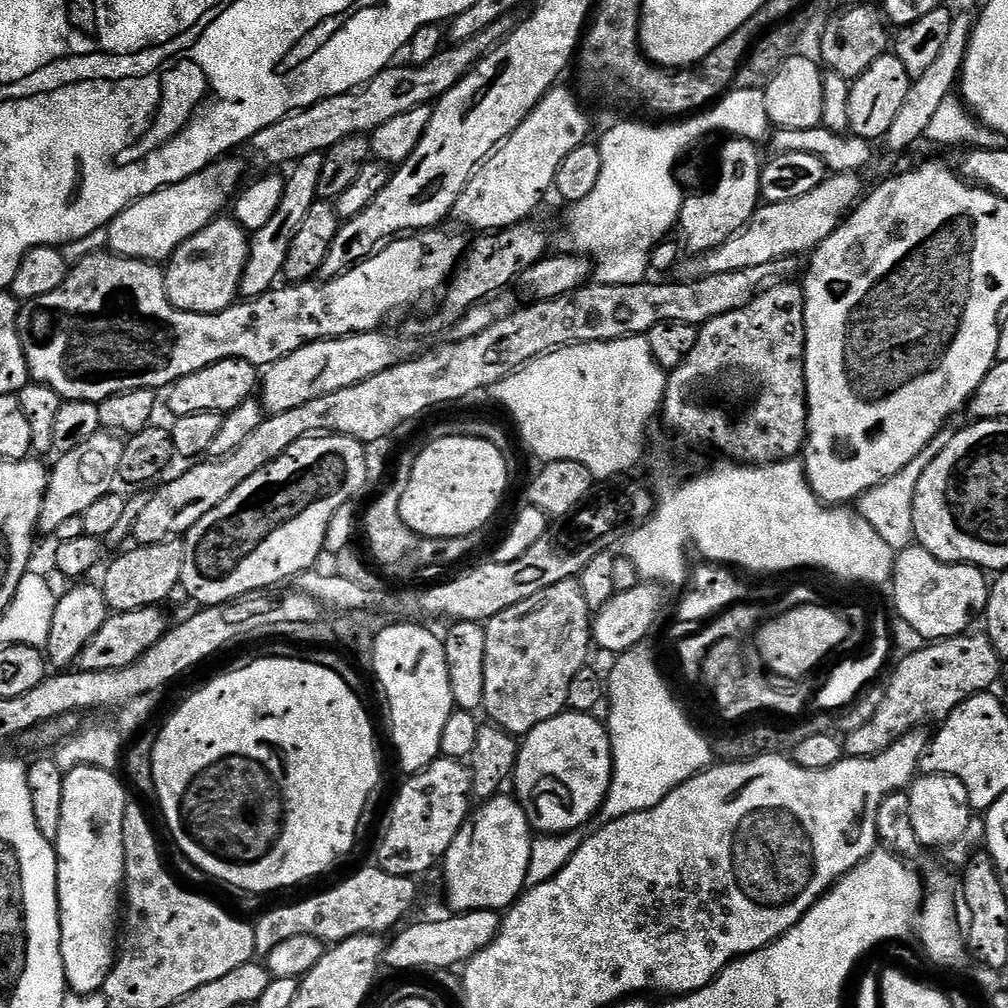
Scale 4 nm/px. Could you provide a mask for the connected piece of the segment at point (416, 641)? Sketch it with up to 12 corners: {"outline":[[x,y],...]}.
{"outline":[[420,622],[375,633],[404,774],[441,755],[454,711],[444,641]]}

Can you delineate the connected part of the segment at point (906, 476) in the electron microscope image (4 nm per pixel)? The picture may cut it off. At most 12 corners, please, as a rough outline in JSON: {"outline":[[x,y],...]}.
{"outline":[[956,413],[898,474],[856,501],[894,552],[913,545],[914,496],[968,425]]}

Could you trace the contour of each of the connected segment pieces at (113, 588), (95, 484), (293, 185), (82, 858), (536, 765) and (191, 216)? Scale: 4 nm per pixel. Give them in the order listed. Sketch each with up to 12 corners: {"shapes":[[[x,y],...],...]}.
{"shapes":[[[183,539],[132,546],[98,587],[113,613],[181,587]],[[99,431],[50,468],[38,525],[54,534],[118,484],[124,440]],[[323,152],[291,165],[282,203],[251,233],[240,296],[277,287],[318,202]],[[75,768],[54,842],[64,983],[103,989],[118,955],[116,772]],[[565,710],[523,737],[514,795],[575,833],[612,781],[607,727]],[[224,158],[123,208],[108,248],[167,261],[223,213],[244,172]]]}

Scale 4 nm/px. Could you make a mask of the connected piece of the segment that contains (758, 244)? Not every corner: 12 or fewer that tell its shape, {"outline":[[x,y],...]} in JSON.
{"outline":[[837,172],[802,198],[761,203],[722,246],[681,259],[701,280],[811,253],[862,196]]}

